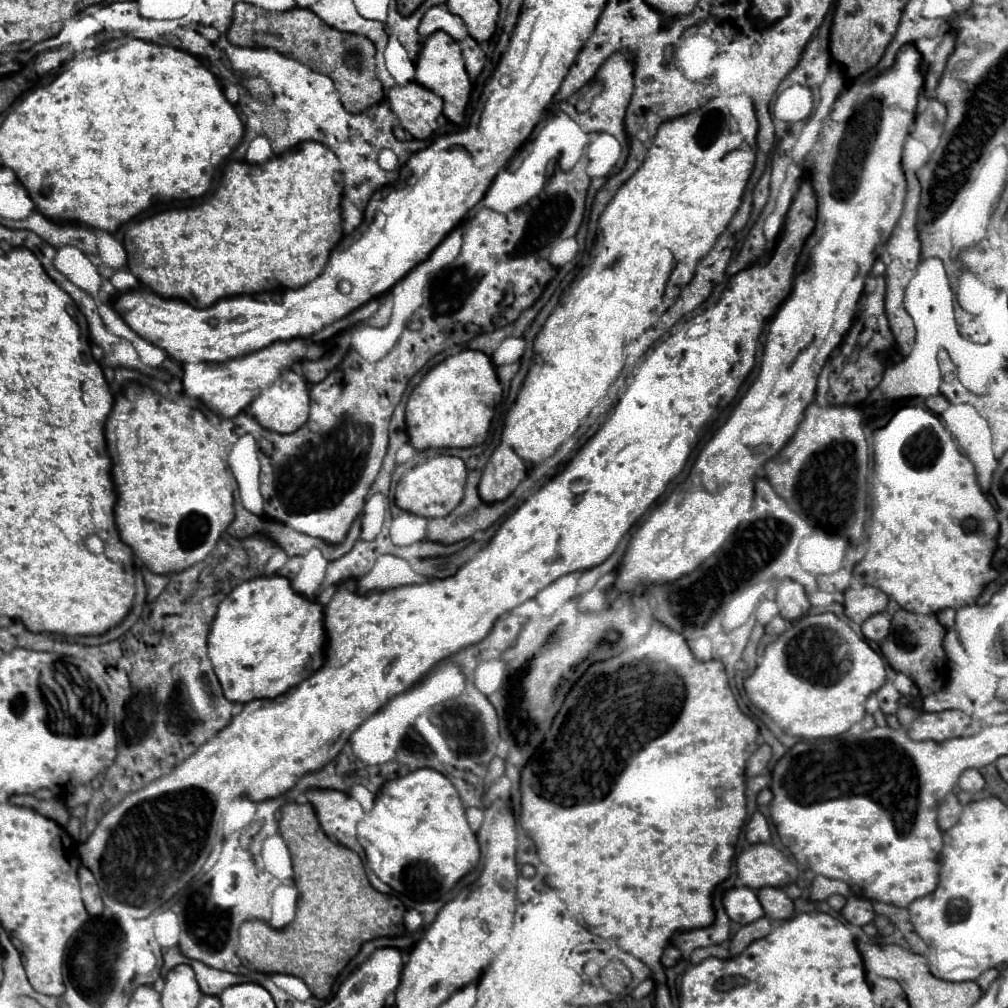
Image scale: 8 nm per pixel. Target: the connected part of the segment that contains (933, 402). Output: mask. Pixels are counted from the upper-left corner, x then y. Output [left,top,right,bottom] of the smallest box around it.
[924,395,950,415]

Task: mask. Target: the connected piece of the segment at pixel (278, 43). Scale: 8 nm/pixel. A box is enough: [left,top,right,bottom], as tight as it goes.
[226,3,384,113]

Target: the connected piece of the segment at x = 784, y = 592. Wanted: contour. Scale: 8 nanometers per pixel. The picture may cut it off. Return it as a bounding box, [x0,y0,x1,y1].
[776,579,810,621]

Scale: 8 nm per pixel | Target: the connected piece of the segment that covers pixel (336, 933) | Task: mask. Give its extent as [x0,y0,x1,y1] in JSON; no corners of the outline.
[238,803,406,999]

